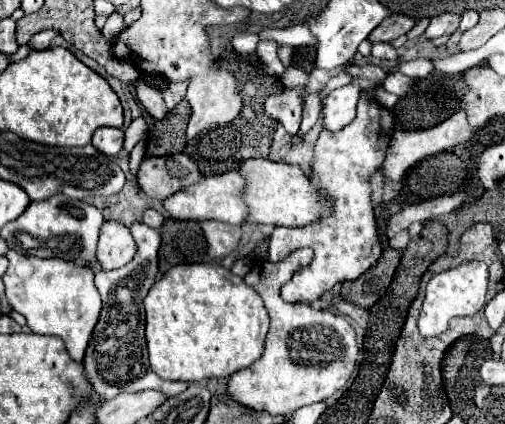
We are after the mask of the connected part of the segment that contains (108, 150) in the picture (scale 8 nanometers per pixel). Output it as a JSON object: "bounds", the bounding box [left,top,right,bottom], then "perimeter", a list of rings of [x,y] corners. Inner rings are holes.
{"bounds":[93,127,123,155],"perimeter":[[[99,127],[93,133],[93,147],[103,155],[117,155],[123,147],[123,131],[117,127]]]}

